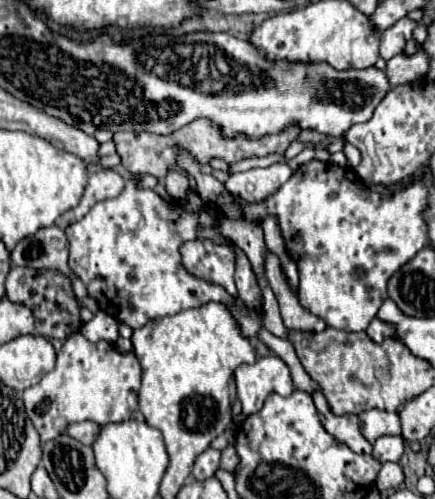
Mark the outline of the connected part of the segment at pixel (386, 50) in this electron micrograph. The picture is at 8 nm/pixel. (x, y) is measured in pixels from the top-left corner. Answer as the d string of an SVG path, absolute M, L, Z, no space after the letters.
M409 17L399 19L395 25L383 31L381 35L381 45L379 45L379 55L389 61L391 57L403 53L403 47L409 39L413 39L413 29L417 27L417 21L411 21Z

